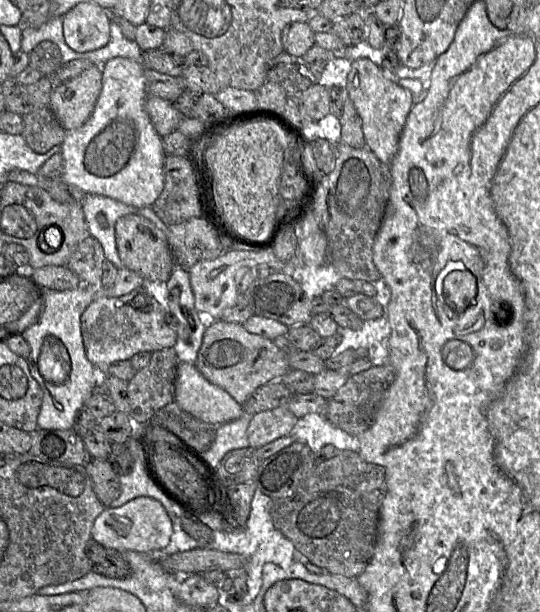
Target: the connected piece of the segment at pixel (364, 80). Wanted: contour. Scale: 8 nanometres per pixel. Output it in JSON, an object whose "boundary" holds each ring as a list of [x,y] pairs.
{"boundary":[[[367,58],[352,62],[346,91],[360,116],[365,147],[370,149],[381,162],[390,165],[398,151],[400,135],[413,107],[411,92],[387,79],[381,67]]]}

